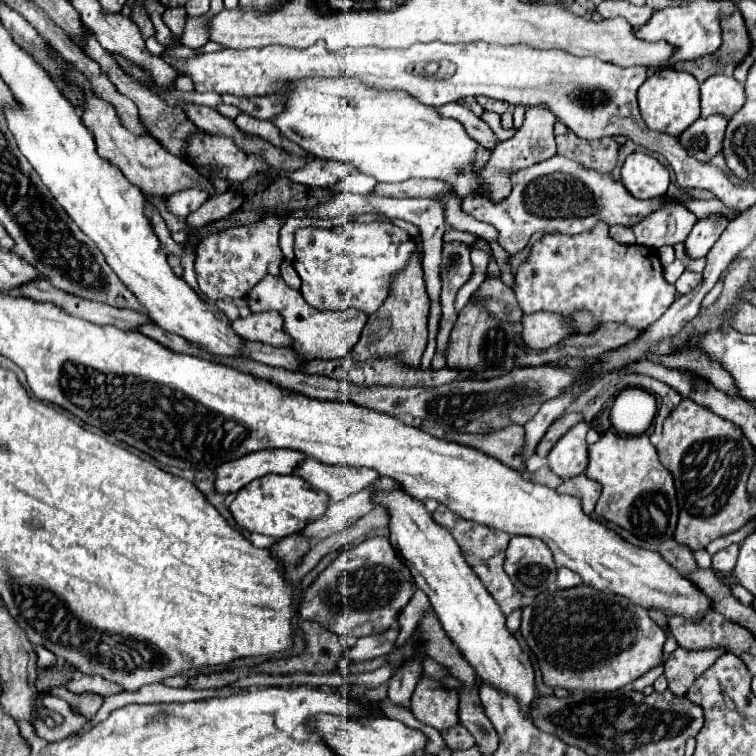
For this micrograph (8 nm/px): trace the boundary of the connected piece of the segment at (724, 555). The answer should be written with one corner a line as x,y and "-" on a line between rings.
732,544
724,550
720,550
718,554
712,556
712,568
716,572
732,572
734,570
734,564
738,560
738,544

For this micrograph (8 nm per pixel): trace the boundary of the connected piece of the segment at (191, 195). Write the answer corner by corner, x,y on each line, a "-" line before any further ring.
184,190
178,192
176,196
166,198
168,208
172,214
176,216
188,216
190,212
194,212
196,208
200,208
200,204
204,204
204,200
208,200
210,196
204,192
196,192
196,190

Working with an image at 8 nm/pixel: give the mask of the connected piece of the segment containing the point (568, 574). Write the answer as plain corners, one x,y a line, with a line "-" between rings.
560,568
558,570
558,588
560,590
574,588
576,584
580,584
580,576
576,576
576,572
572,572
568,568

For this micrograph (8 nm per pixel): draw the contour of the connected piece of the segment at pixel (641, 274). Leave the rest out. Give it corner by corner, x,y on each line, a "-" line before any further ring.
598,222
592,230
564,236
564,234
546,234
542,236
530,250
528,258
514,272
514,294
524,314
534,312
556,312
556,314
574,314
574,312
590,312
598,322
618,322
628,324
632,328
646,329
670,306
675,300
676,289
664,280
664,268
660,256
654,248
640,244
618,244
608,234
608,224

